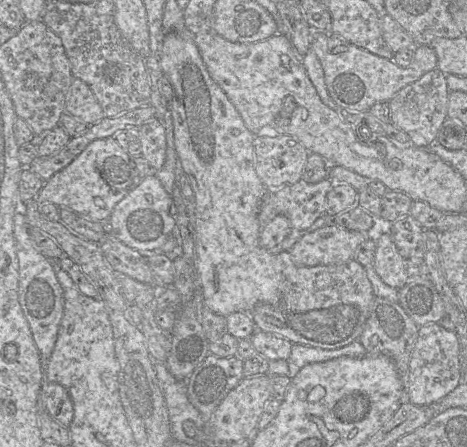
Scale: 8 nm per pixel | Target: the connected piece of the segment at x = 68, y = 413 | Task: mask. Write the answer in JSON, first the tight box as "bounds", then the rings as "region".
{"bounds":[41,382,74,428],"region":[[[47,382],[41,387],[41,398],[48,413],[62,426],[68,428],[74,417],[74,407],[67,390],[58,383]]]}

